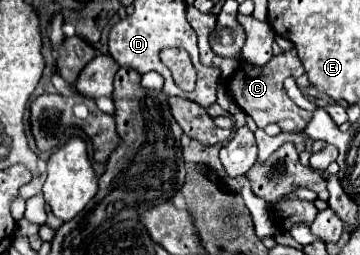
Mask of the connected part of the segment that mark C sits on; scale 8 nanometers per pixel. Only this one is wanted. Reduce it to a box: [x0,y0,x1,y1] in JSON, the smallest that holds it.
[227,49,313,131]

